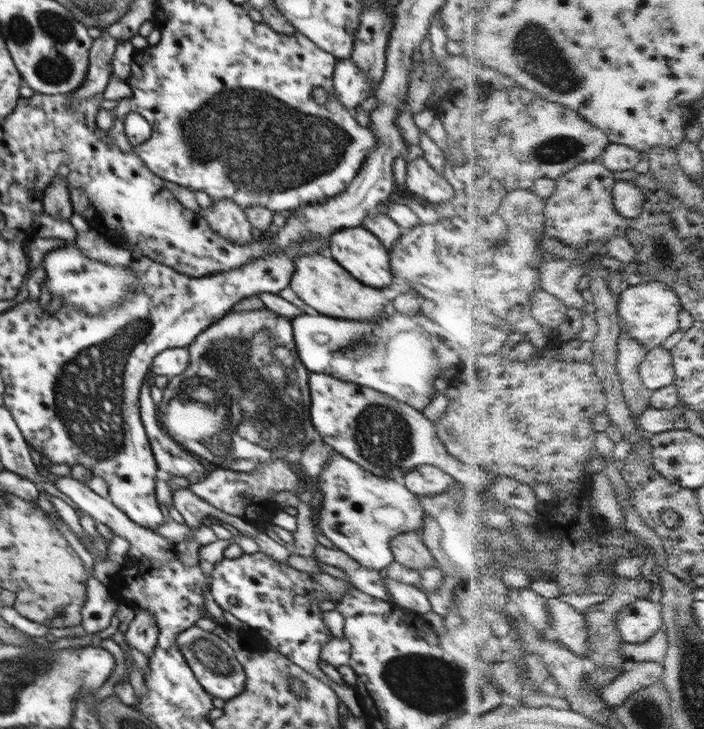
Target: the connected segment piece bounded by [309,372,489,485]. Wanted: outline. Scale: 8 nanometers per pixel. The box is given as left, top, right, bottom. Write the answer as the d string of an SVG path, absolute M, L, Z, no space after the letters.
M309 373L309 389L311 422L315 430L319 432L326 444L336 450L336 453L358 463L364 470L381 477L401 481L404 474L414 470L414 468L432 465L455 478L457 483L464 485L485 485L489 481L489 473L485 468L482 470L482 466L474 466L474 468L480 468L480 472L468 472L468 470L464 470L466 464L462 466L462 463L445 449L437 435L431 413L420 412L409 404L400 402L387 394L367 386L344 382L342 379L334 378L329 374Z

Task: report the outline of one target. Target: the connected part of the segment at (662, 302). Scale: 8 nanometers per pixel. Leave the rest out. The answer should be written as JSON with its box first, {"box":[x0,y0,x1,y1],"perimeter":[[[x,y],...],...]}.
{"box":[619,281,684,351],"perimeter":[[[650,281],[629,286],[622,294],[619,313],[632,338],[652,351],[663,346],[680,331],[680,312],[684,310],[681,295],[664,281]]]}

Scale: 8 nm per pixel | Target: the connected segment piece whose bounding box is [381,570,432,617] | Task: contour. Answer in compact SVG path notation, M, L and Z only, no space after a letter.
M386 570L381 572L386 590L390 594L390 603L411 610L412 613L419 613L420 616L431 617L431 603L426 594L416 588L414 585L408 585L398 580L389 578Z

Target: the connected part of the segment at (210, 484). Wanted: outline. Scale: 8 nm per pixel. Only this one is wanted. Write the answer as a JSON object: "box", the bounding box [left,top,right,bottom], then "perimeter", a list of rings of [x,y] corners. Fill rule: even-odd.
{"box":[188,456,304,525],"perimeter":[[[279,456],[273,459],[257,462],[254,470],[249,472],[233,471],[232,469],[210,468],[208,474],[197,483],[191,483],[188,488],[210,503],[214,508],[243,518],[250,525],[262,523],[266,525],[265,516],[270,520],[270,515],[278,510],[283,510],[278,503],[274,503],[272,496],[282,490],[298,492],[304,488],[302,474],[296,460],[285,460]]]}

